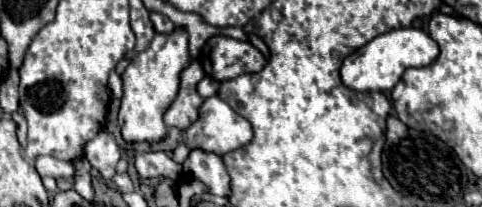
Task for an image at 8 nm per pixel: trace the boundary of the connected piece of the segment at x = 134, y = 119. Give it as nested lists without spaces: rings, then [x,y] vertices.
[[[175,27],[171,33],[155,33],[147,49],[139,51],[131,65],[121,75],[123,97],[119,109],[119,127],[125,141],[159,141],[163,139],[167,127],[163,123],[163,113],[179,91],[181,71],[189,65],[191,57],[187,51],[187,31],[185,27]]]

